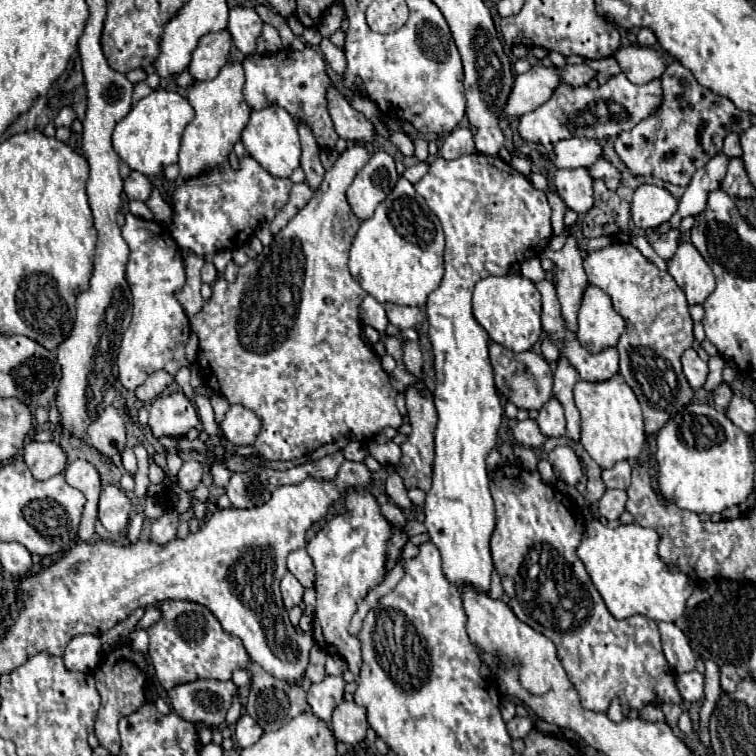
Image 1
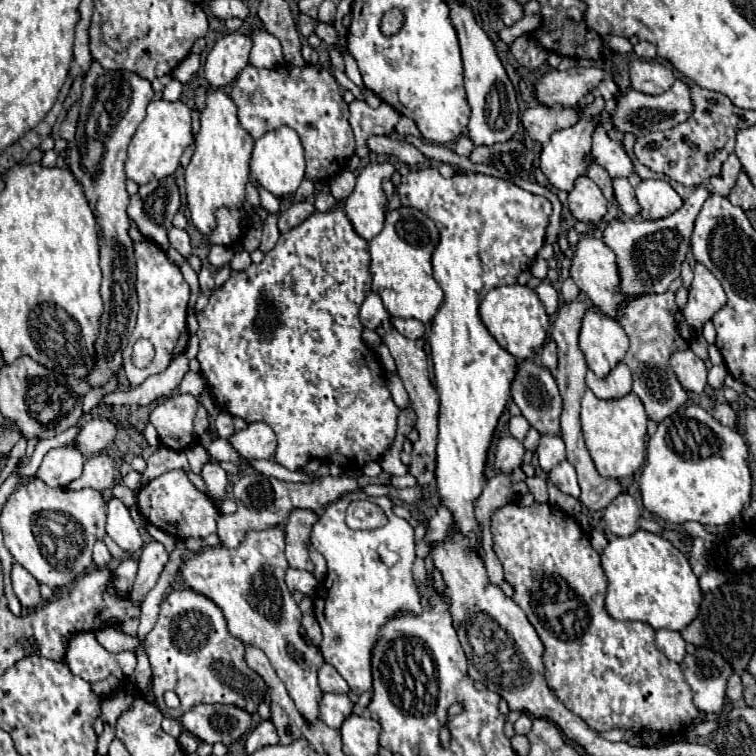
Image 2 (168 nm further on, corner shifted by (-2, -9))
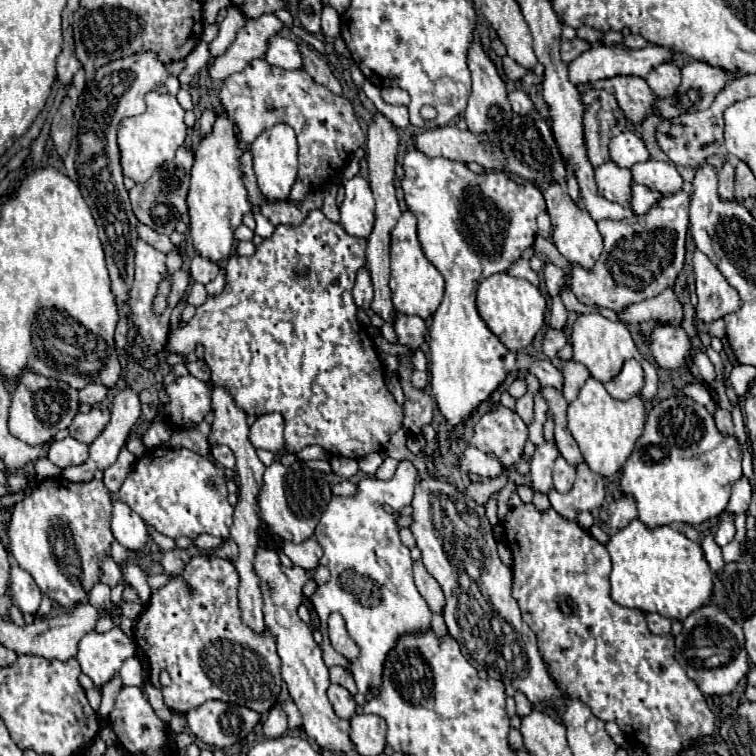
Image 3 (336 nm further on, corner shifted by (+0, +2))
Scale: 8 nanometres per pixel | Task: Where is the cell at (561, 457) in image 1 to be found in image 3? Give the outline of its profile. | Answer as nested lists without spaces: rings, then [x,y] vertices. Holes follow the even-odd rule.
[[[559,456],[555,460],[555,468],[553,468],[553,484],[555,484],[555,490],[557,492],[569,492],[569,488],[573,486],[575,474],[577,474],[575,468],[563,456]]]

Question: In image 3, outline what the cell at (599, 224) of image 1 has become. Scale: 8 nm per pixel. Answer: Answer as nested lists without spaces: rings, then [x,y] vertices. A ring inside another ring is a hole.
[[[591,88],[581,94],[581,102],[587,106],[583,114],[587,158],[597,168],[611,158],[609,140],[627,130],[627,120],[621,116],[617,100],[605,90]]]

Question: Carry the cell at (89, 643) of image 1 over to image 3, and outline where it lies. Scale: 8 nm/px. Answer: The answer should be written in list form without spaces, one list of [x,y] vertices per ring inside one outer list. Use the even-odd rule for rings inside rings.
[[[113,626],[107,634],[85,634],[79,642],[77,660],[83,674],[101,688],[119,674],[121,664],[131,656],[135,656],[133,640],[121,630],[121,626]]]

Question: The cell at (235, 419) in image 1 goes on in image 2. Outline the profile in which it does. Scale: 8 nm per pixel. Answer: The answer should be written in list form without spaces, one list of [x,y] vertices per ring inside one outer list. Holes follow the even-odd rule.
[[[249,423],[231,435],[231,445],[245,459],[271,459],[275,455],[275,433],[265,423]]]

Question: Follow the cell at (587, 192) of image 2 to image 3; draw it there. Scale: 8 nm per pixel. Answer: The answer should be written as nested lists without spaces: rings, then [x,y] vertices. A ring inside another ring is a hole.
[[[609,160],[595,170],[595,180],[601,196],[625,206],[631,204],[631,186],[633,186],[631,170],[621,168],[613,160]]]

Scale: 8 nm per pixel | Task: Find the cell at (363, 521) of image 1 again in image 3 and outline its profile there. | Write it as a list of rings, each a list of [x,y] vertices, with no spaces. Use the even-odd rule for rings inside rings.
[[[401,460],[391,480],[383,482],[377,478],[363,478],[359,480],[359,492],[355,496],[349,496],[349,498],[335,496],[329,502],[329,508],[323,512],[315,530],[315,538],[323,546],[321,564],[331,570],[329,582],[319,586],[311,596],[311,604],[321,618],[319,630],[323,634],[323,642],[321,642],[323,662],[327,666],[349,668],[353,672],[355,684],[361,694],[367,694],[369,690],[375,690],[381,686],[385,658],[395,648],[399,636],[431,630],[431,610],[413,584],[413,570],[411,570],[413,560],[411,560],[409,548],[405,548],[403,542],[399,540],[399,528],[395,524],[397,516],[387,514],[383,510],[383,504],[391,504],[395,510],[403,508],[405,504],[411,504],[415,484],[417,484],[417,468],[409,460]],[[369,560],[377,560],[377,568],[371,568]],[[343,570],[349,570],[349,572],[343,572]],[[339,574],[341,574],[341,586],[339,586]],[[377,584],[381,588],[381,596],[379,596]],[[369,602],[373,602],[373,608],[365,608],[369,606]],[[333,612],[339,612],[343,616],[349,636],[361,648],[361,656],[357,662],[347,662],[341,654],[333,650],[333,646],[329,646],[327,618]]]

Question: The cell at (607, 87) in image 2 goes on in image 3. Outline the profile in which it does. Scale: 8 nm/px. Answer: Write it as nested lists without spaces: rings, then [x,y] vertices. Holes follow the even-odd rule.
[[[615,76],[611,80],[599,80],[595,86],[605,88],[617,98],[621,112],[633,126],[641,126],[647,116],[655,114],[655,94],[643,78]]]

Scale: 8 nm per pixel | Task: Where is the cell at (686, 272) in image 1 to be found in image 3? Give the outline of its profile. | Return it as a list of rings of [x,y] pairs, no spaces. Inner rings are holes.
[[[695,250],[693,254],[693,268],[699,298],[699,304],[695,308],[697,318],[709,324],[741,308],[741,298],[737,290],[729,286],[729,282],[723,278],[717,266],[701,250]]]

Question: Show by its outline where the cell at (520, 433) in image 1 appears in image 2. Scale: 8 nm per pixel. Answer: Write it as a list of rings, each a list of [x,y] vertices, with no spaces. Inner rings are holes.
[[[501,437],[497,443],[497,453],[495,453],[495,467],[503,473],[511,473],[515,467],[523,463],[525,447],[523,441],[515,437]]]

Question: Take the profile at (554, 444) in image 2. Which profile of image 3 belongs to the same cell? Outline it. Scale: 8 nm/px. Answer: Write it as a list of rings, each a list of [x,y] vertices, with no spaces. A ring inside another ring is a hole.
[[[545,442],[543,446],[535,450],[535,456],[531,462],[531,488],[535,492],[547,494],[553,488],[551,470],[553,470],[553,462],[557,456],[559,456],[559,450],[551,442]]]

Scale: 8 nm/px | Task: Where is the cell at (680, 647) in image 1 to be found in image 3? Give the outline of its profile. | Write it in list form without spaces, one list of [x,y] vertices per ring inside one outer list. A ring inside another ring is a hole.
[[[645,614],[649,630],[653,634],[669,634],[671,632],[671,620],[661,616],[661,614]]]

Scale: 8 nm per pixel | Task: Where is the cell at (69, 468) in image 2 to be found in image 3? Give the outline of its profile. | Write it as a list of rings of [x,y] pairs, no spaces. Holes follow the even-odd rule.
[[[63,438],[55,442],[49,450],[49,460],[57,464],[59,468],[69,468],[69,466],[79,466],[89,458],[89,446],[75,440],[75,438]]]

